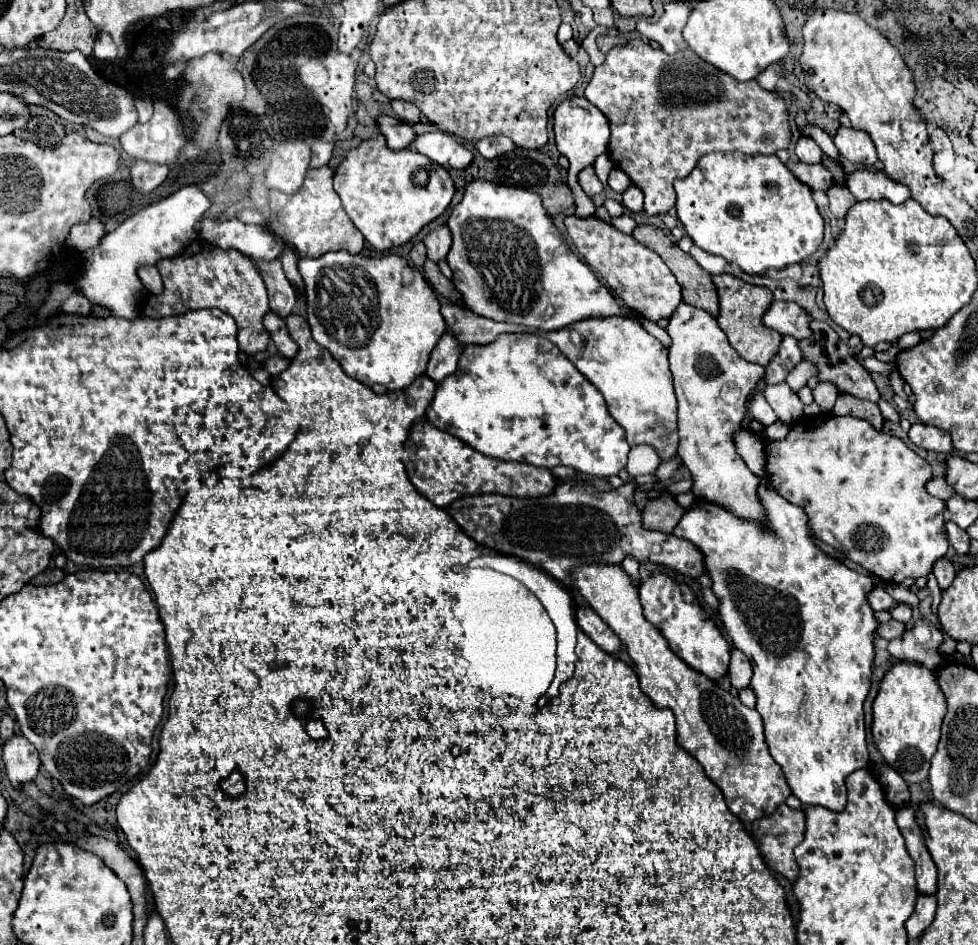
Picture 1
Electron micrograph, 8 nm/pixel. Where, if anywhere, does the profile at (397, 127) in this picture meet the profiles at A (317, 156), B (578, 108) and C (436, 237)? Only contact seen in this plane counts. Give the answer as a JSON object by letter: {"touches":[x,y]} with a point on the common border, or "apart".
{"A":"apart","B":"apart","C":"apart"}

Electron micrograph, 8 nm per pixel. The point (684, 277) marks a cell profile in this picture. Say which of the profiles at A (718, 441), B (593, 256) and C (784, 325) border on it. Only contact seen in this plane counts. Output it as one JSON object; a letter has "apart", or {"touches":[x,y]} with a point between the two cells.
{"A":{"touches":[700,309]},"B":{"touches":[662,261]},"C":"apart"}

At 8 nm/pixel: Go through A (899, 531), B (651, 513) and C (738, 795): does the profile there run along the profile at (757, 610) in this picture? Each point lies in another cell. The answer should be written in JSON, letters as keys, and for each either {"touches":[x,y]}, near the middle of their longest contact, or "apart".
{"A":{"touches":[791,503]},"B":{"touches":[679,521]},"C":{"touches":[769,751]}}

